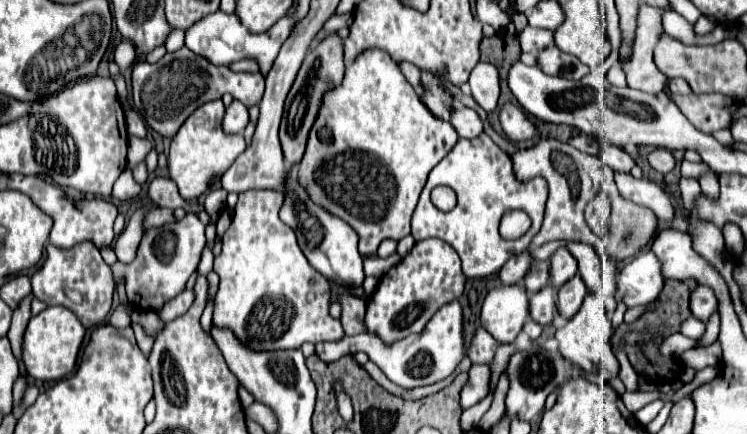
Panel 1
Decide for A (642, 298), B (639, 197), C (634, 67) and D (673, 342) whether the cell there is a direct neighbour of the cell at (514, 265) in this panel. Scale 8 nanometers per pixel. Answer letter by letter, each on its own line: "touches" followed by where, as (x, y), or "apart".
A: apart
B: apart
C: apart
D: apart

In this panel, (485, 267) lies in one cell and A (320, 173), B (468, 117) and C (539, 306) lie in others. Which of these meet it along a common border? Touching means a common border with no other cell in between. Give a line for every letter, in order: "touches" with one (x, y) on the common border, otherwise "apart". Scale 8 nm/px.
A: touches (425, 183)
B: touches (471, 138)
C: apart

